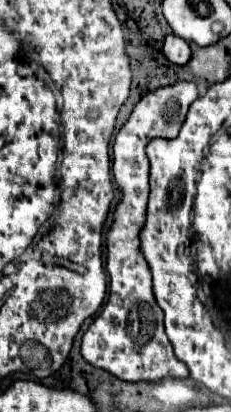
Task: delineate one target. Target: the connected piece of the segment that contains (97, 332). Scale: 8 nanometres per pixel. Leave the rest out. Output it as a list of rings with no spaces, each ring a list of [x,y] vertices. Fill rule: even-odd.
[[[175,82],[171,86],[149,92],[137,102],[113,144],[113,176],[121,190],[121,200],[113,212],[113,224],[107,232],[109,300],[93,324],[85,330],[81,354],[93,366],[103,368],[127,382],[151,382],[161,378],[189,376],[185,364],[175,358],[171,342],[163,330],[163,310],[153,298],[151,272],[139,254],[137,234],[145,222],[149,196],[149,160],[145,156],[145,146],[151,138],[175,138],[195,98],[197,86],[193,82]]]

